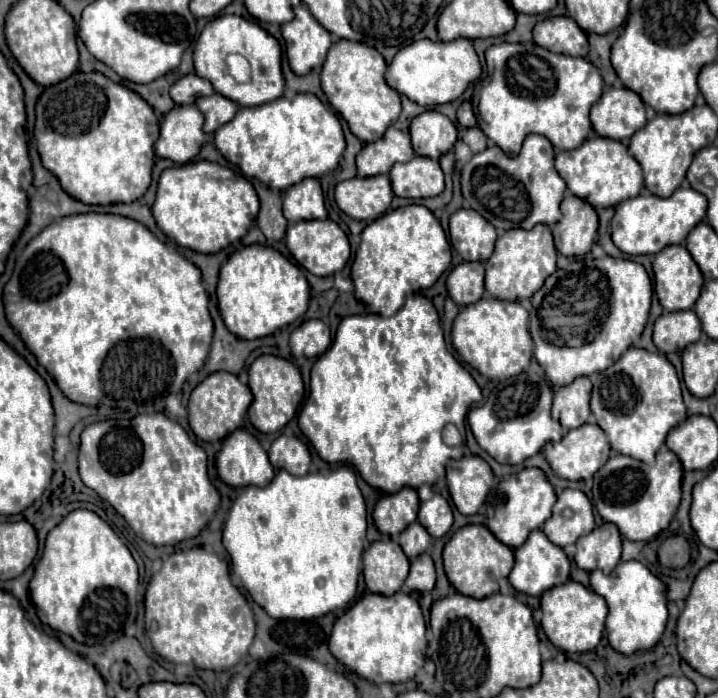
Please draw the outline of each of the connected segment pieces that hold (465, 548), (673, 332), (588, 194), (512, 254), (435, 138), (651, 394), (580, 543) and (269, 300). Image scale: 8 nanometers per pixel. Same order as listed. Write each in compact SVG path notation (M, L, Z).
M465 525L445 545L443 563L451 585L459 593L485 599L493 593L499 593L499 581L513 569L513 549L497 541L497 537L493 537L485 525Z
M693 309L663 313L655 321L653 343L659 351L683 351L689 343L695 343L701 335L701 323Z
M595 137L587 139L581 147L571 151L561 151L555 157L555 169L565 179L569 191L593 207L609 207L617 205L629 197L637 197L643 187L641 165L629 155L629 149L615 139Z
M535 225L533 229L509 229L497 243L491 259L485 263L485 289L505 301L531 299L531 295L543 285L543 281L557 269L557 249L551 229L547 225Z
M425 111L417 115L411 121L409 133L415 153L431 159L439 159L443 153L451 151L457 141L455 123L439 111Z
M629 347L615 365L603 373L591 375L589 379L593 383L591 411L597 425L607 433L611 447L617 453L653 465L667 433L687 419L681 383L671 361L663 353Z
M603 523L589 535L579 537L575 545L575 563L585 571L601 569L603 573L611 573L621 561L621 533L613 523Z
M247 245L223 263L217 297L229 331L241 339L259 339L305 315L309 307L309 283L301 269L279 251L265 245Z

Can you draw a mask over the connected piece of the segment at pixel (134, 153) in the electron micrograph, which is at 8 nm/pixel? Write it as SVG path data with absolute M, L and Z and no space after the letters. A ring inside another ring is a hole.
M73 73L65 81L43 89L35 107L35 145L41 155L41 163L61 183L61 187L75 199L91 205L109 203L133 203L139 199L149 183L155 157L155 141L159 133L159 121L151 105L127 89L121 83L107 79L103 73Z

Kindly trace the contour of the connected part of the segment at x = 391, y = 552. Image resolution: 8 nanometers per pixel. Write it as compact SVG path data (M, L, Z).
M375 541L363 555L363 577L367 589L381 595L397 593L409 573L409 557L395 541Z

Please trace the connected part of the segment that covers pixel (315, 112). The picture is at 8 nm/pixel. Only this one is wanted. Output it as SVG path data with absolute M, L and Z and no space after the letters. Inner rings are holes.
M299 93L291 99L279 97L265 105L241 107L233 121L215 131L215 145L247 177L255 177L271 189L287 189L305 177L333 171L345 151L345 137L331 109L315 95Z

